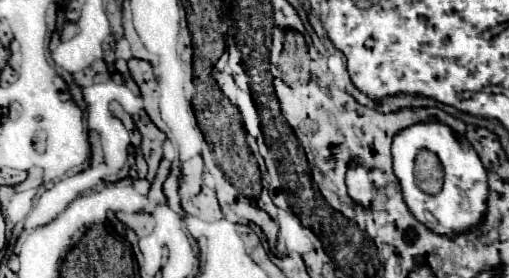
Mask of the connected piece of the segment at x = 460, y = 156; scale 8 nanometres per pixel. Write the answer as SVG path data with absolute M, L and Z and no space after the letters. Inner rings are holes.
M420 123L408 129L402 129L402 133L398 133L392 143L392 157L394 157L394 173L400 181L404 201L410 213L428 231L440 237L454 239L454 237L460 237L462 233L476 229L484 221L486 209L488 209L486 169L478 159L476 151L472 149L472 145L464 137L456 135L450 127L442 123ZM422 149L436 153L436 157L444 167L444 187L434 197L422 193L414 183L414 159Z

